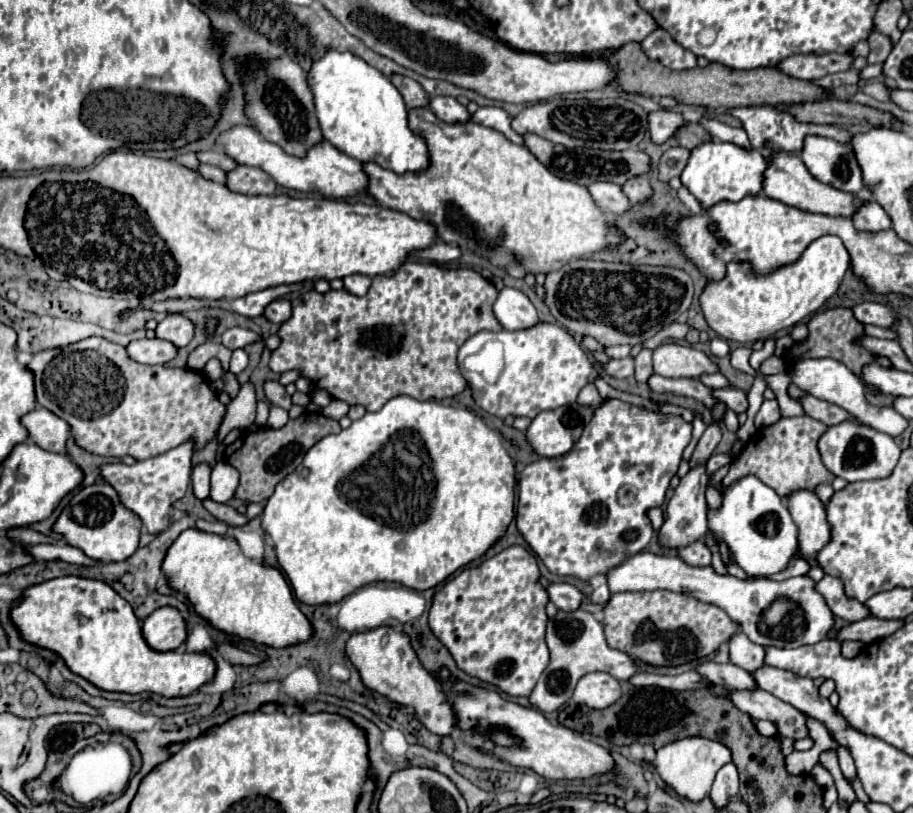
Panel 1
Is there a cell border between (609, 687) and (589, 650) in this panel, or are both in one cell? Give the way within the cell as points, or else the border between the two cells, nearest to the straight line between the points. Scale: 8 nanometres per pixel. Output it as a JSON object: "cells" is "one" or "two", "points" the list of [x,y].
{"cells":"two","points":[[571,701],[574,689],[576,688],[578,681],[588,673],[606,672],[612,675],[612,677],[615,677],[616,679],[619,679],[622,682]]}

